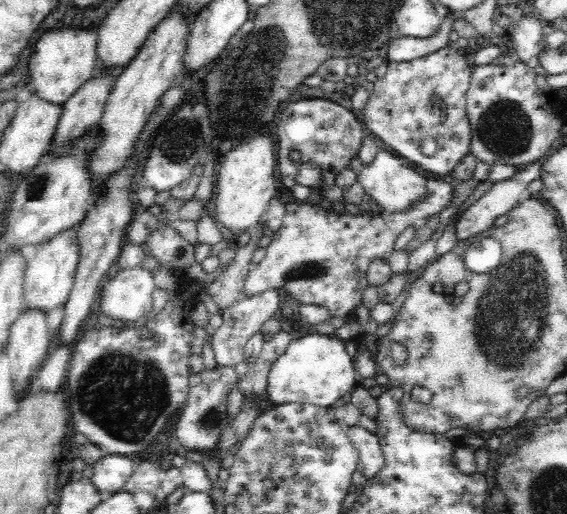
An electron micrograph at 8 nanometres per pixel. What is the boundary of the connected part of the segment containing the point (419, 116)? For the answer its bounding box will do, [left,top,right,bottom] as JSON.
[363,45,472,176]

